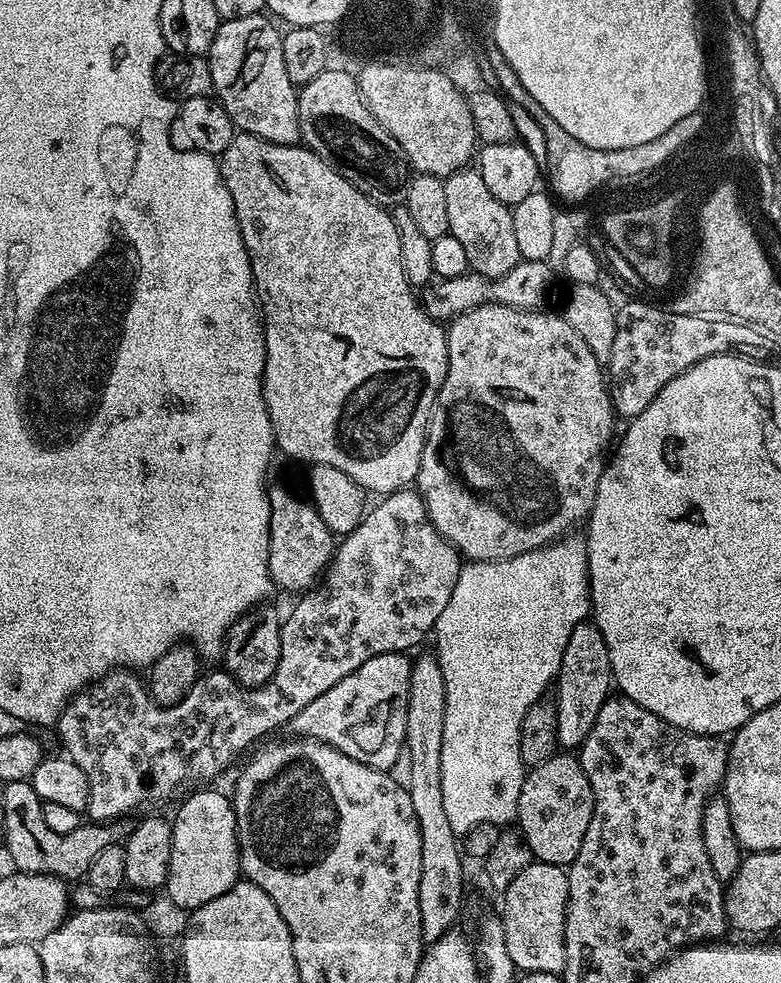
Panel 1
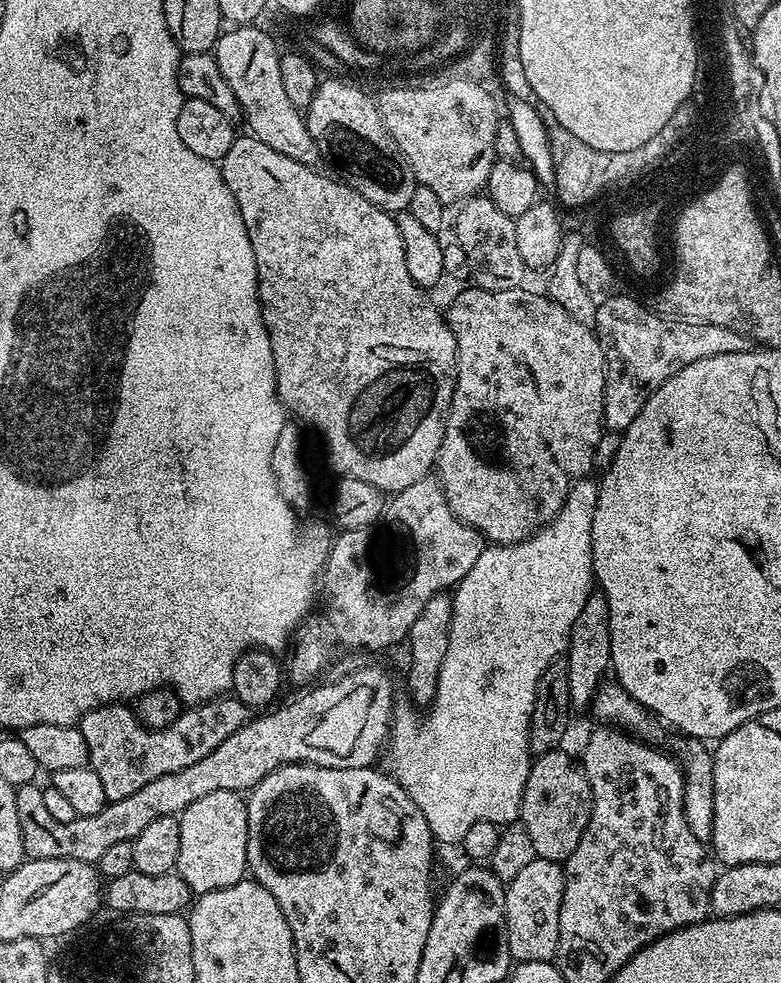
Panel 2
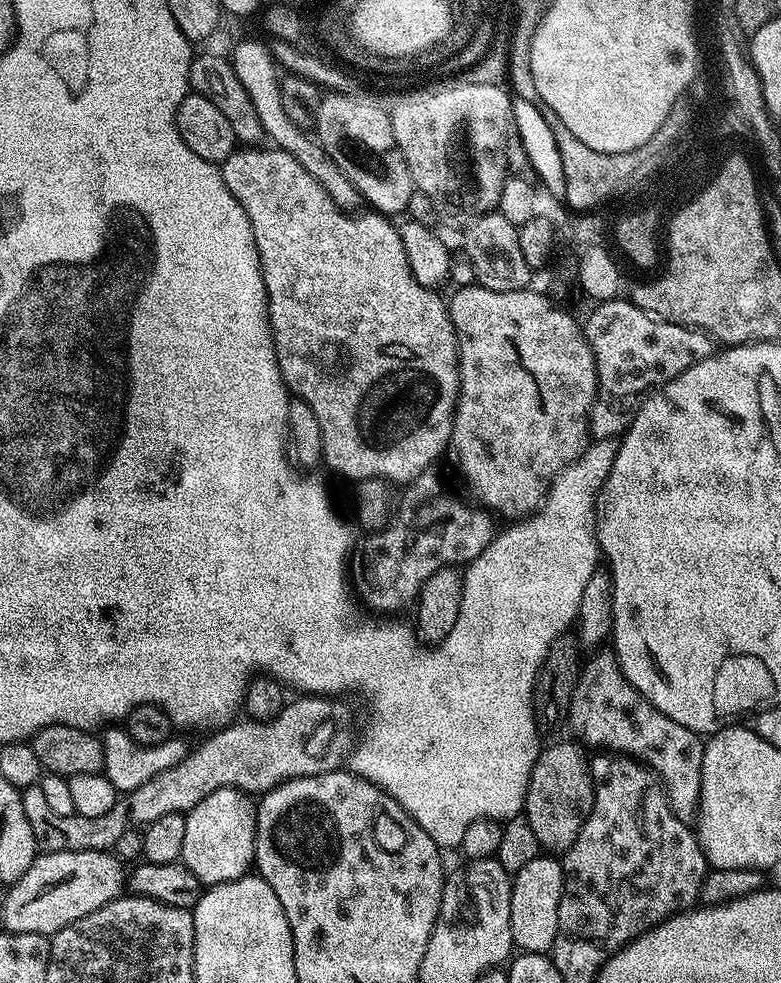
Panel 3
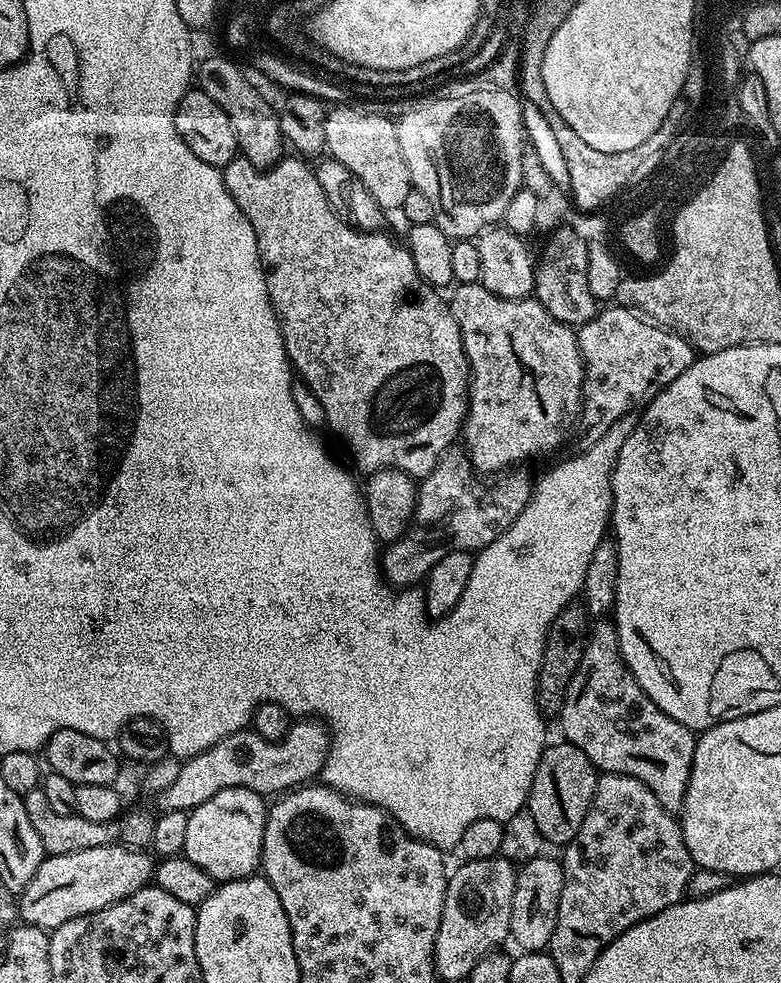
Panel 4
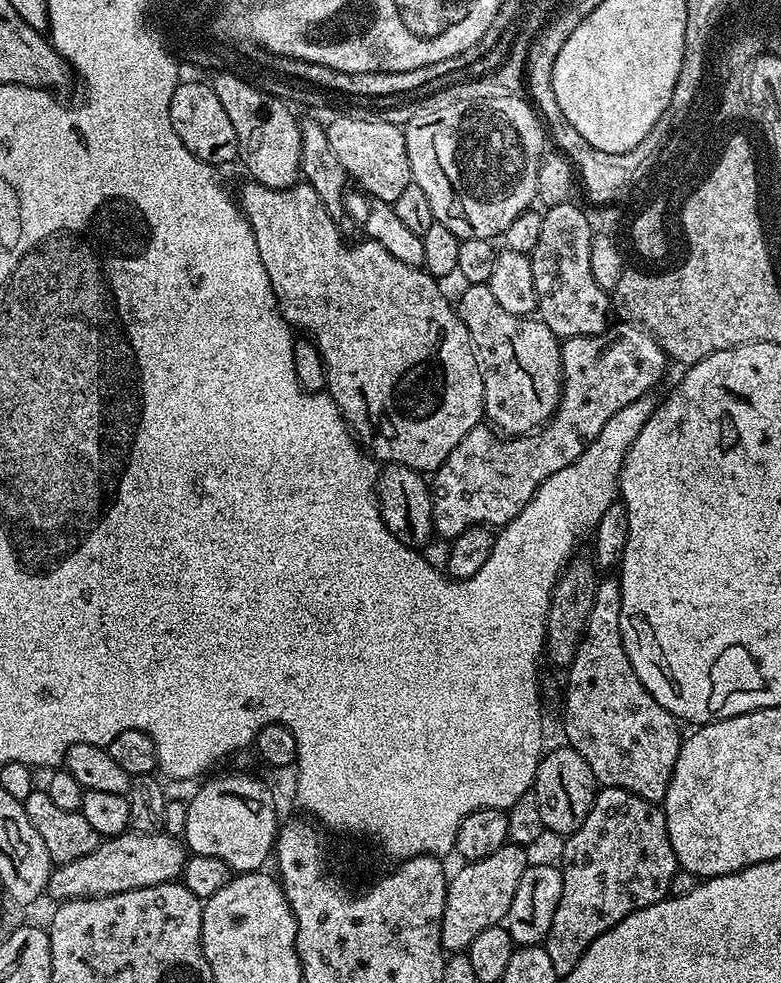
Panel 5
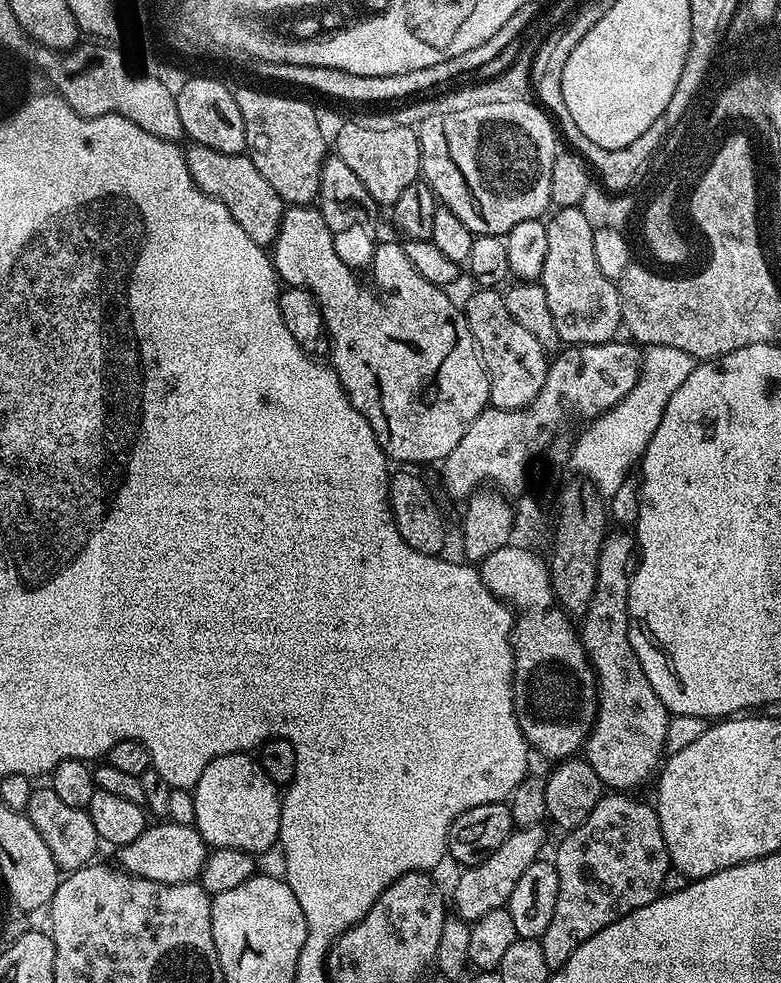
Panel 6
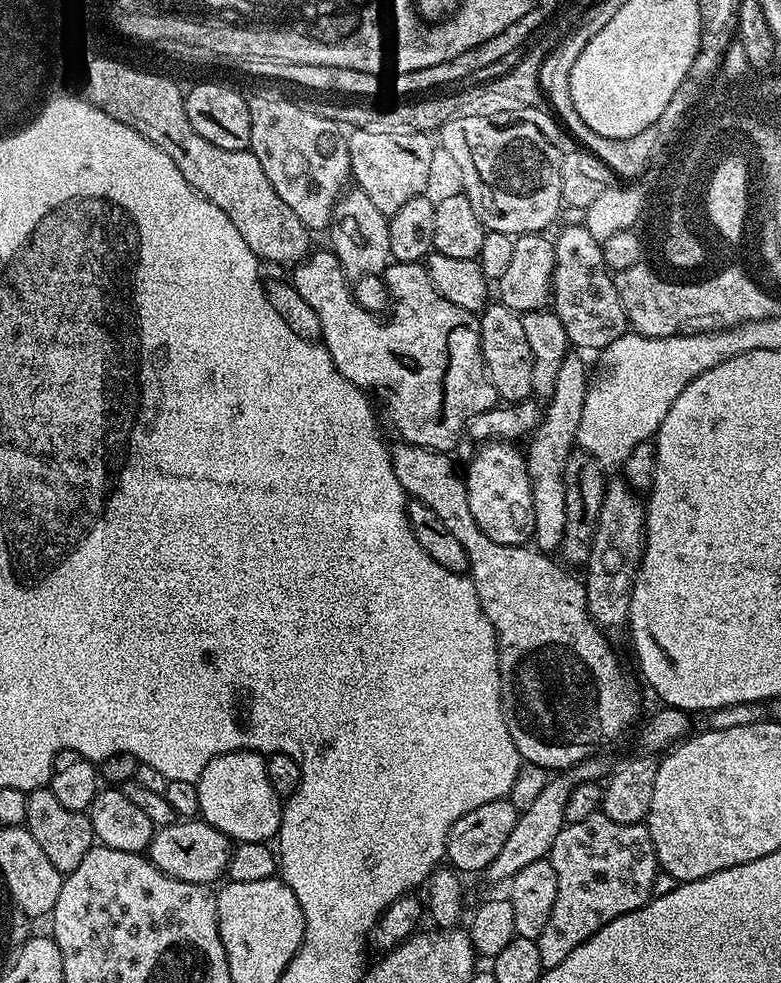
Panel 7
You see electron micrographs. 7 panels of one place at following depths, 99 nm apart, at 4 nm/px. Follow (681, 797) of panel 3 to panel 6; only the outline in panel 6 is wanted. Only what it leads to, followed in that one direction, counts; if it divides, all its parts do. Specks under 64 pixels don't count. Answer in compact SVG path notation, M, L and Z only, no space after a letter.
M628 530L609 531L598 558L594 598L590 598L590 606L578 628L598 689L596 718L584 740L582 756L608 790L632 790L628 788L651 781L665 755L670 713L662 698L654 694L654 686L650 686L650 678L646 678L646 670L642 670L642 662L638 662L638 654L634 654L628 629L628 595L637 563L635 535Z

